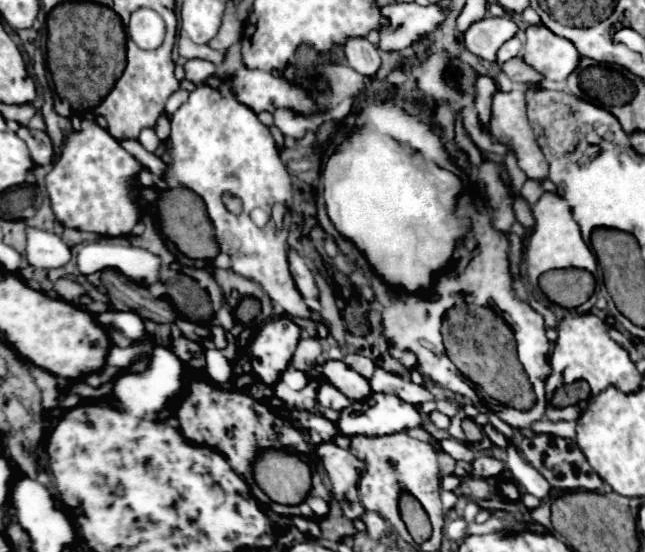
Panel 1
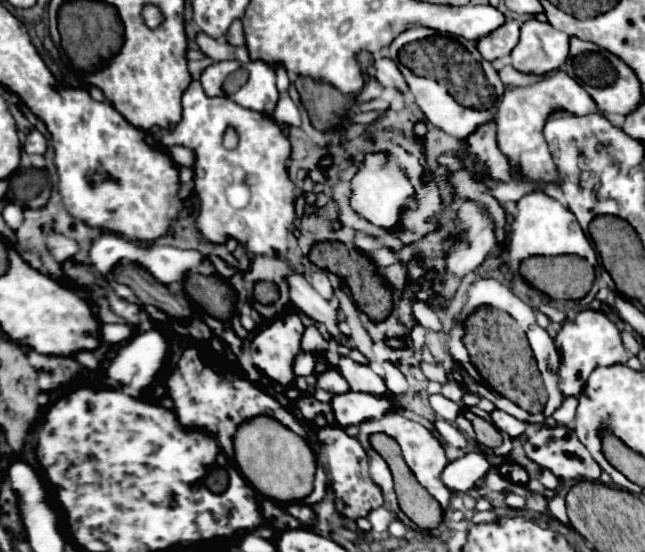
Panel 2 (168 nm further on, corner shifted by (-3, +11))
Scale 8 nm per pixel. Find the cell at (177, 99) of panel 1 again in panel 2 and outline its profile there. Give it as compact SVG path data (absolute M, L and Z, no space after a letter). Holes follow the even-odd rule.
M203 58L203 60L190 60L188 61L188 70L191 72L191 78L193 80L199 80L199 76L201 76L201 72L207 68L207 66L211 66L213 64L213 60L211 58Z

